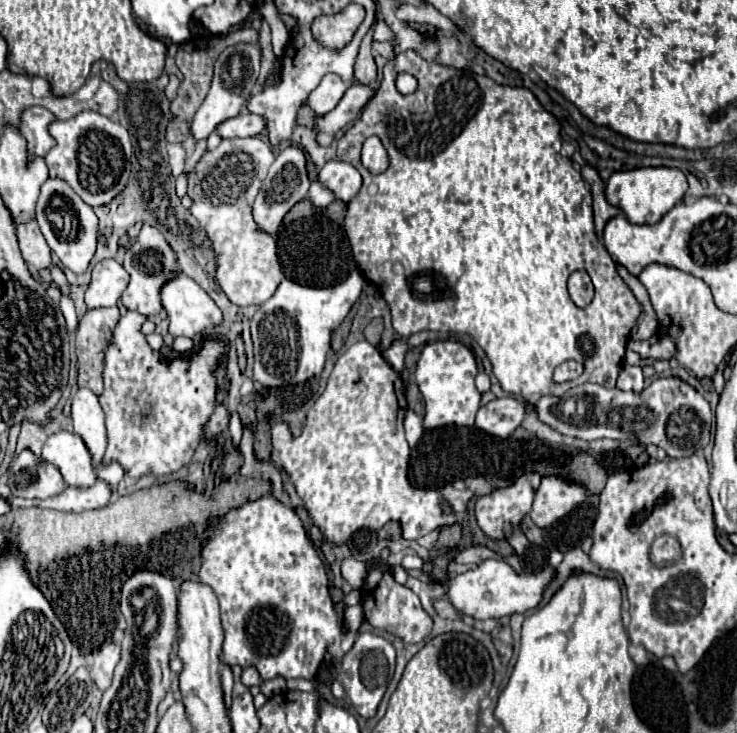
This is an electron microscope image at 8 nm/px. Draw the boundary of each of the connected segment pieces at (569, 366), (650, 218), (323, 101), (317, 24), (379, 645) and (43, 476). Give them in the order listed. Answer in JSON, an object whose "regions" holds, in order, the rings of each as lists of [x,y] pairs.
{"regions":[[[[566,361],[566,363],[562,363],[562,365],[554,371],[554,377],[552,377],[552,379],[562,377],[562,381],[572,381],[572,379],[576,379],[582,374],[583,369],[583,365],[580,363]]],[[[642,167],[642,169],[614,173],[606,185],[606,199],[610,205],[618,207],[628,217],[630,223],[654,225],[684,197],[686,189],[688,181],[680,169]]],[[[328,73],[328,75],[320,81],[320,85],[310,93],[310,97],[308,97],[308,107],[310,107],[316,115],[324,115],[324,113],[332,111],[332,109],[338,105],[338,101],[342,99],[344,91],[346,91],[346,83],[344,83],[338,75]]],[[[350,3],[338,13],[316,17],[312,23],[312,35],[330,49],[342,49],[352,41],[356,29],[364,21],[364,15],[366,11],[362,5]]],[[[358,633],[354,647],[342,657],[340,669],[342,669],[342,685],[344,691],[352,703],[352,707],[362,715],[362,717],[374,717],[378,703],[386,691],[388,681],[394,675],[394,647],[390,645],[390,641],[386,641],[384,637],[378,637],[374,633]]],[[[22,451],[8,469],[8,487],[14,497],[48,499],[66,489],[66,483],[56,467],[42,463],[32,451]]]]}

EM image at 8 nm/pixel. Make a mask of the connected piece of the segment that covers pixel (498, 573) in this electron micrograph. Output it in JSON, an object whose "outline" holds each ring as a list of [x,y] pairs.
{"outline":[[[488,559],[482,565],[478,565],[474,571],[466,571],[462,575],[452,577],[444,587],[450,595],[450,603],[458,609],[460,615],[470,615],[476,619],[490,619],[490,617],[500,619],[534,609],[542,601],[544,589],[550,585],[554,575],[556,569],[552,565],[544,567],[538,575],[536,573],[524,575],[524,573],[516,573],[506,561]]]}

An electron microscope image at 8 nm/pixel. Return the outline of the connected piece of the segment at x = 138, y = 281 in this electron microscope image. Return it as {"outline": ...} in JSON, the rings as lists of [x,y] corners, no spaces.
{"outline":[[[160,231],[160,247],[154,243],[154,239],[150,237],[140,237],[130,249],[126,249],[124,255],[124,269],[130,275],[130,283],[126,287],[126,291],[122,293],[122,303],[126,305],[126,309],[138,311],[144,317],[156,317],[162,311],[162,301],[160,301],[160,289],[176,277],[176,273],[180,271],[178,267],[178,259],[174,249],[170,247],[170,243],[164,239],[162,231]]]}

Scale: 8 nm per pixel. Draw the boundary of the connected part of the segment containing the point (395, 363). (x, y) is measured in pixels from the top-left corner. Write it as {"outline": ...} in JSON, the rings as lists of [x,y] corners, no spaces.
{"outline":[[[396,343],[396,345],[392,345],[388,351],[384,351],[384,359],[386,359],[396,371],[400,371],[400,367],[402,367],[402,363],[404,363],[404,355],[406,355],[406,347],[404,347],[402,343]]]}

